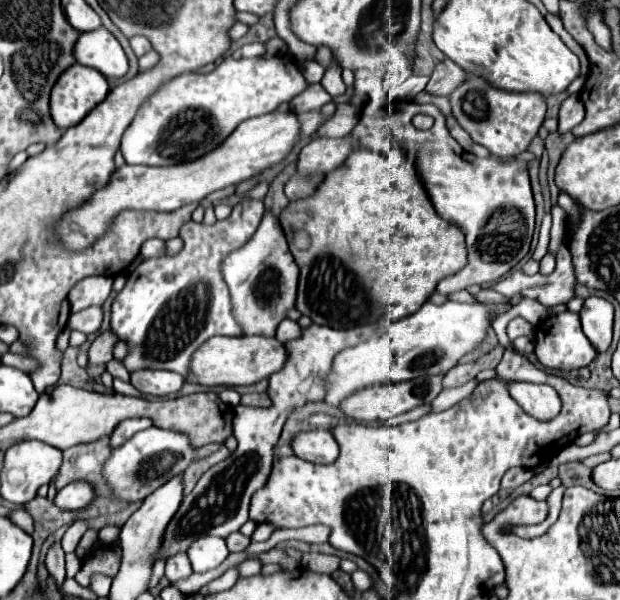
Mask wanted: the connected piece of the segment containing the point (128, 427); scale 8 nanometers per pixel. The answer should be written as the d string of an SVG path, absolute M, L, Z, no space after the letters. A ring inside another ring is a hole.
M127 418L123 422L119 422L119 426L115 426L115 430L109 436L109 444L111 448L121 446L123 442L127 442L135 432L149 428L153 422L149 418Z

